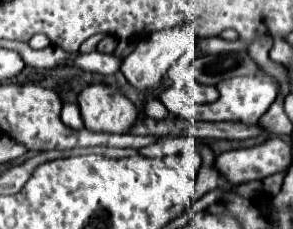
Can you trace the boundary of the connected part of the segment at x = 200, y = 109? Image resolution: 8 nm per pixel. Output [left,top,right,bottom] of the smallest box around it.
[161,70,277,122]

